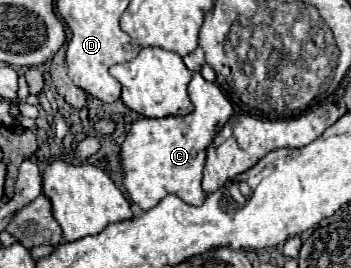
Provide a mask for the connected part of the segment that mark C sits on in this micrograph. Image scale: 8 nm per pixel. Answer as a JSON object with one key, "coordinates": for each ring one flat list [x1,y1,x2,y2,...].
{"coordinates":[[194,54,184,58,184,64,194,72,188,86,194,110,190,116,169,116,166,118,140,118,132,124,126,140,122,144,122,166,124,166,124,186,132,202,142,210,154,208,164,196,176,194,186,204,200,206,206,198,202,190,202,168,206,162,206,148,214,140,216,130,232,116,232,102,216,86,200,76,200,64]]}

